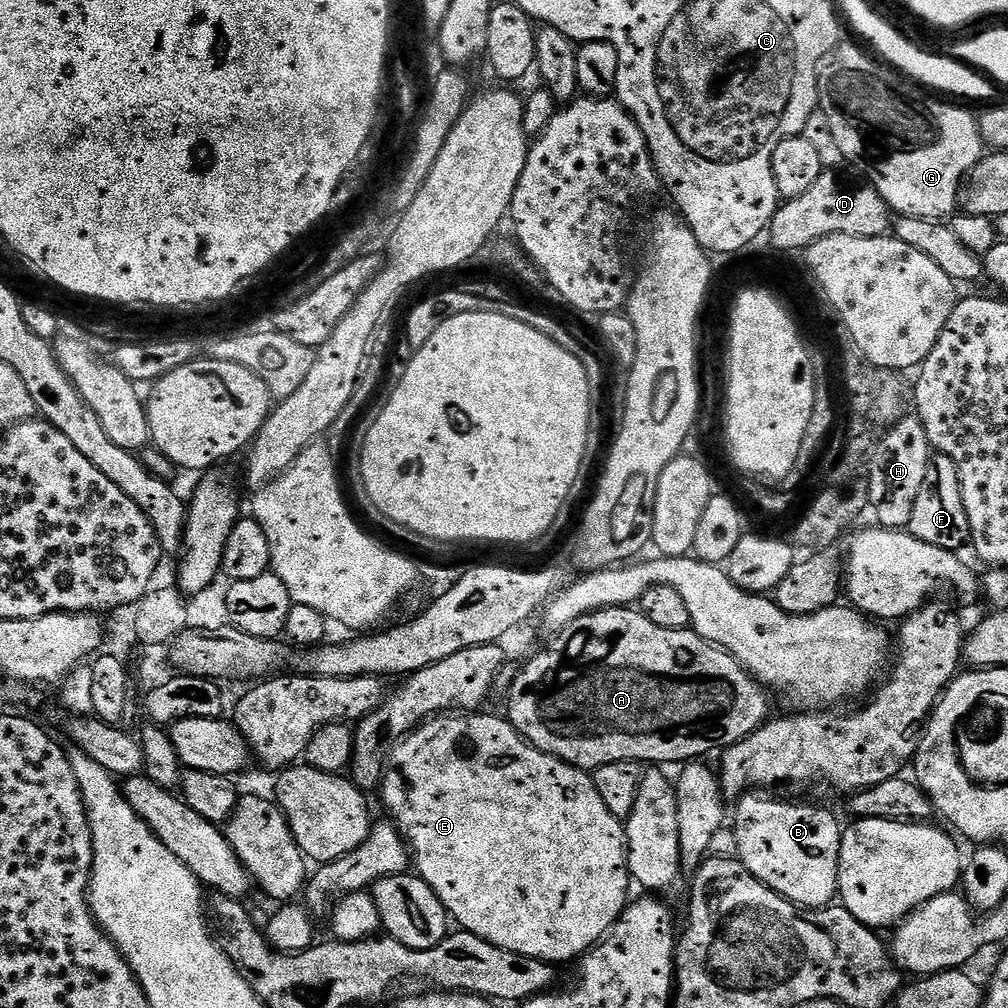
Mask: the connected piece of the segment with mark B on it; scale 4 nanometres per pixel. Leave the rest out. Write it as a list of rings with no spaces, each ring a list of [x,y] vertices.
[[[760,794],[739,797],[734,831],[738,838],[736,856],[755,880],[774,889],[804,910],[829,907],[837,899],[840,883],[840,837],[842,824],[828,808],[783,804],[763,800]]]

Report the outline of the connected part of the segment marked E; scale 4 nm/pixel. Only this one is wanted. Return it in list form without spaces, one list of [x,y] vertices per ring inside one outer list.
[[[441,714],[433,716],[430,720],[425,720],[420,725],[415,734],[409,735],[407,738],[400,741],[392,750],[392,755],[388,758],[388,763],[385,767],[382,777],[382,783],[379,785],[378,793],[384,799],[384,808],[389,812],[391,823],[395,824],[400,835],[406,838],[406,843],[410,849],[411,855],[414,857],[414,868],[421,878],[431,886],[434,894],[438,894],[438,898],[443,902],[444,908],[453,921],[456,920],[463,931],[474,934],[478,938],[482,938],[486,942],[490,942],[494,946],[498,946],[502,950],[510,950],[514,954],[526,954],[530,958],[538,958],[546,960],[550,964],[563,966],[567,960],[572,962],[579,961],[580,957],[601,940],[607,936],[608,932],[616,924],[616,919],[624,912],[625,908],[630,903],[630,895],[628,896],[628,884],[630,885],[630,873],[628,871],[628,846],[626,843],[626,828],[625,825],[614,814],[610,814],[610,810],[606,810],[606,802],[602,802],[602,797],[598,795],[598,786],[594,786],[591,775],[583,768],[575,768],[573,764],[566,763],[565,760],[560,760],[556,756],[546,754],[542,750],[535,748],[533,744],[521,736],[520,731],[512,725],[512,721],[500,716],[476,716],[480,714]]]

